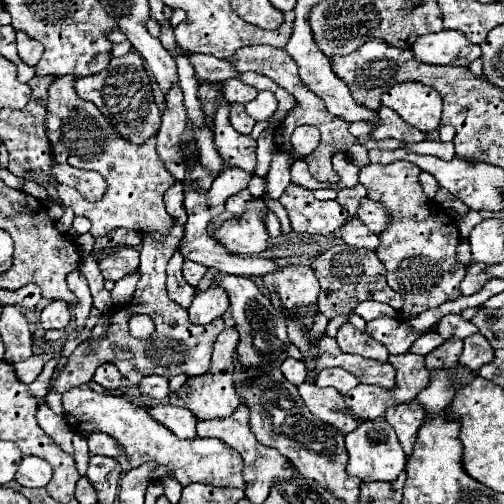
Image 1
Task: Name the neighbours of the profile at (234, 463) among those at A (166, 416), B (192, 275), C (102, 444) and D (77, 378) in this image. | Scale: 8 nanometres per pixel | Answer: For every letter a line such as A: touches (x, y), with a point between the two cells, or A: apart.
A: touches (167, 427)
B: apart
C: touches (108, 435)
D: touches (74, 386)

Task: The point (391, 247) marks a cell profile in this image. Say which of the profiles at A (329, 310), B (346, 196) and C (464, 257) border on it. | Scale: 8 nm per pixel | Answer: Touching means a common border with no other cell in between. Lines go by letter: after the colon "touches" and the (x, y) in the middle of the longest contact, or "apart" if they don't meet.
A: touches (387, 281)
B: touches (364, 187)
C: touches (455, 256)

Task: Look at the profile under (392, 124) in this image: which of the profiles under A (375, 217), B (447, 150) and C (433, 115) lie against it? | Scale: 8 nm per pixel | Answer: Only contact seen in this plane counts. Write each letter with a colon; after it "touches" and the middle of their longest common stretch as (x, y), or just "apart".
A: apart
B: touches (416, 143)
C: touches (403, 119)

